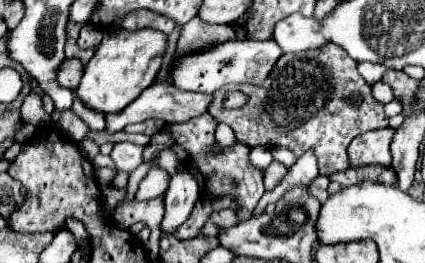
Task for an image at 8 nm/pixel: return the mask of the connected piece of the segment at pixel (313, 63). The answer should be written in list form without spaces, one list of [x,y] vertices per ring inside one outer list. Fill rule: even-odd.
[[[325,44],[325,48],[299,54],[283,54],[263,84],[227,84],[225,88],[219,88],[213,94],[209,112],[215,116],[215,120],[227,122],[237,140],[251,148],[285,146],[293,150],[295,156],[301,156],[311,146],[315,150],[321,176],[347,170],[349,142],[367,130],[385,128],[389,120],[383,112],[383,104],[373,100],[371,86],[357,72],[357,62],[337,44]],[[229,90],[245,92],[249,96],[247,106],[239,110],[223,110],[223,94]],[[357,96],[361,96],[361,104],[355,106],[349,100]],[[261,122],[265,126],[263,134]]]

